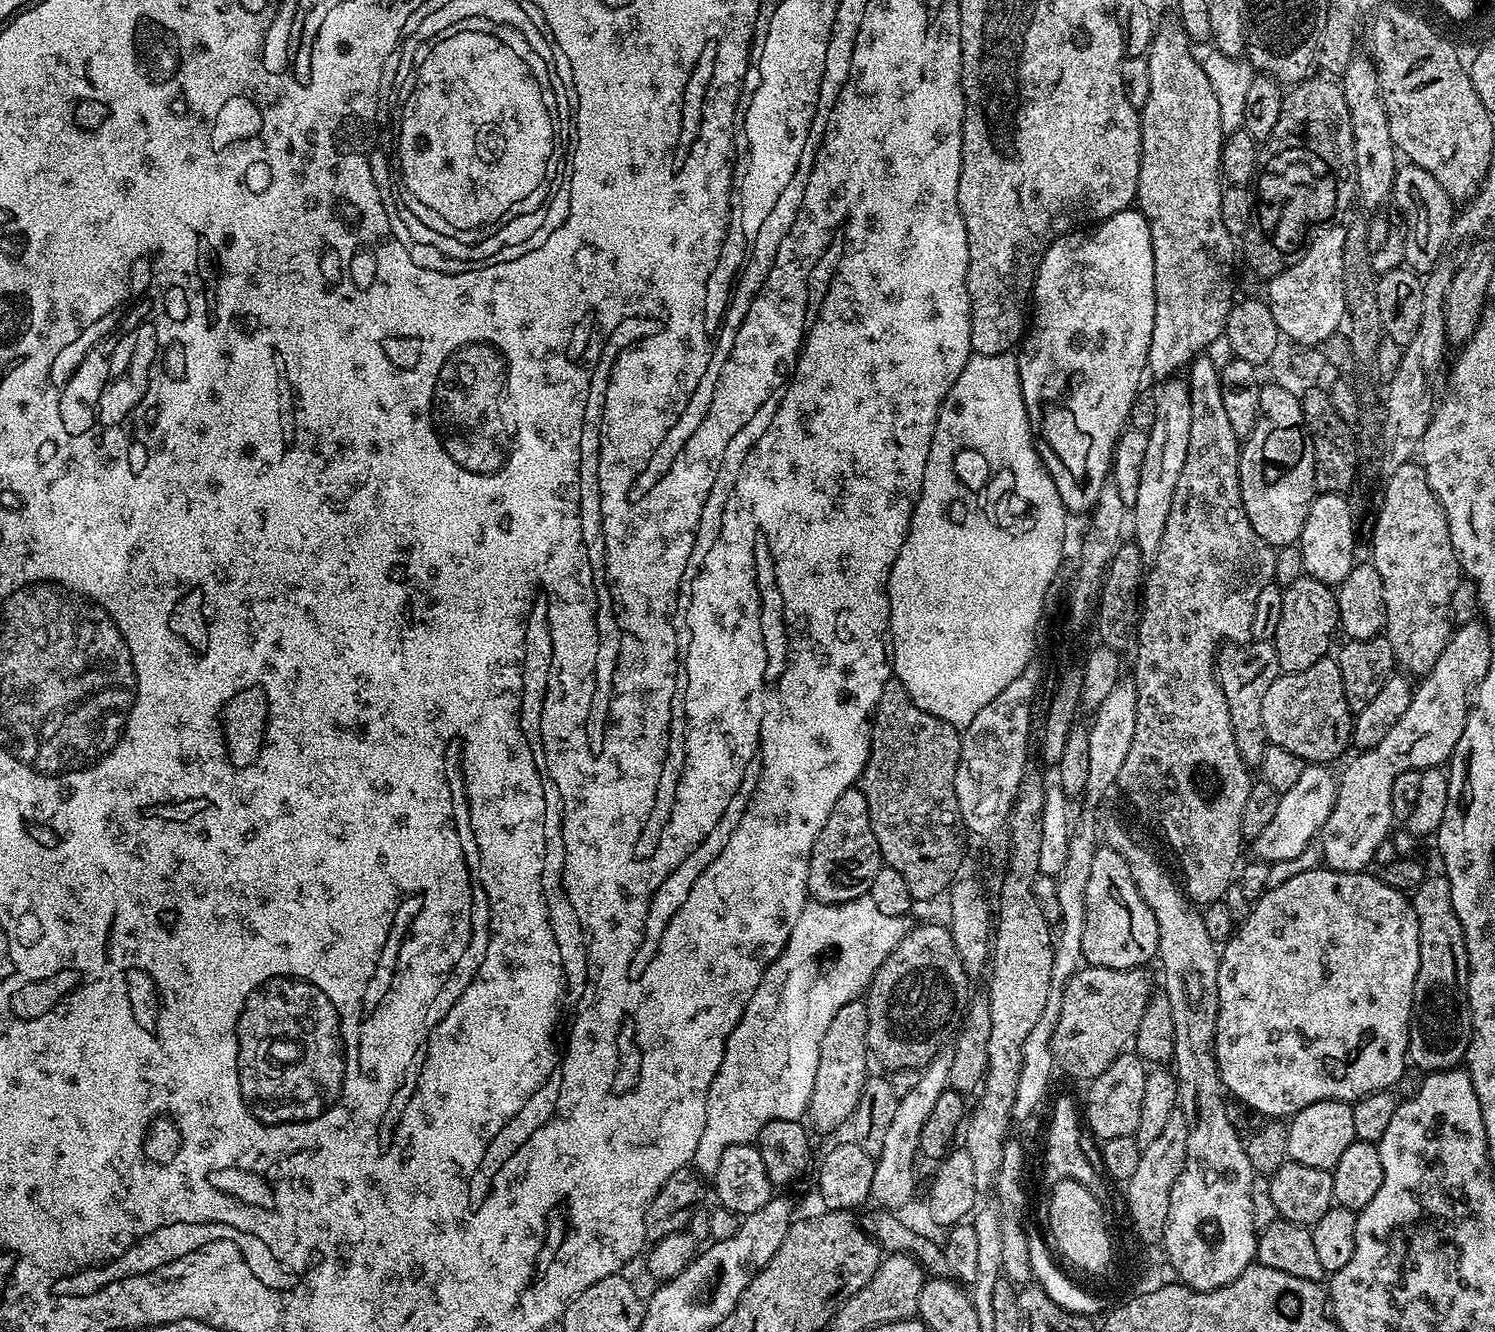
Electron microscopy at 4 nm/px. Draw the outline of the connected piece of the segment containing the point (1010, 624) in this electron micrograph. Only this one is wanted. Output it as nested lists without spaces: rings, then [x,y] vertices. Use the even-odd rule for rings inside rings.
[[[1006,352],[989,356],[969,356],[962,374],[958,374],[954,386],[946,394],[940,407],[930,442],[930,454],[926,458],[926,474],[920,497],[912,515],[910,530],[906,534],[906,542],[902,542],[902,550],[898,550],[898,558],[888,579],[890,668],[895,679],[900,680],[902,686],[906,686],[910,698],[918,707],[963,730],[999,691],[1005,690],[1022,672],[1022,668],[1037,649],[1036,628],[1042,624],[1042,617],[1045,615],[1044,599],[1047,587],[1052,580],[1057,579],[1056,571],[1059,570],[1060,559],[1064,556],[1064,527],[1067,526],[1068,519],[1070,516],[1058,494],[1058,486],[1054,486],[1054,478],[1040,461],[1040,453],[1036,450],[1034,429],[1028,421],[1028,411],[1022,398],[1017,357]]]

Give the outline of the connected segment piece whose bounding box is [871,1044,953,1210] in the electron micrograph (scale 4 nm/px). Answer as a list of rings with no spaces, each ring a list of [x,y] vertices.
[[[947,1044],[940,1048],[938,1054],[926,1064],[921,1071],[917,1085],[909,1094],[899,1097],[898,1110],[894,1110],[894,1119],[890,1121],[886,1138],[882,1142],[882,1150],[875,1157],[876,1169],[872,1182],[871,1199],[877,1200],[879,1207],[884,1210],[900,1210],[914,1194],[916,1186],[916,1160],[918,1161],[919,1146],[922,1134],[922,1126],[926,1118],[934,1110],[938,1102],[948,1088],[950,1067],[953,1061],[952,1045]]]

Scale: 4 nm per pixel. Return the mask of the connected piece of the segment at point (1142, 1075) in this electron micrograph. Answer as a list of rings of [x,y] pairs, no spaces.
[[[1135,1051],[1123,1052],[1102,1074],[1087,1085],[1088,1112],[1086,1108],[1086,1128],[1097,1136],[1097,1141],[1103,1142],[1110,1138],[1135,1136],[1142,1118],[1142,1094],[1146,1090],[1146,1078],[1149,1069],[1145,1061],[1136,1055]]]

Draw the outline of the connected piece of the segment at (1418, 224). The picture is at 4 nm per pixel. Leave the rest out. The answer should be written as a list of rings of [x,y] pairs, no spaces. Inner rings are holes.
[[[1411,162],[1397,167],[1396,177],[1393,179],[1391,199],[1396,200],[1398,207],[1404,211],[1402,227],[1404,230],[1404,264],[1417,274],[1426,274],[1438,262],[1438,258],[1445,255],[1444,243],[1454,232],[1454,212],[1452,216],[1452,201],[1438,186],[1434,174],[1422,170]]]

